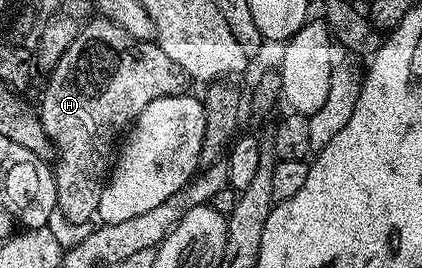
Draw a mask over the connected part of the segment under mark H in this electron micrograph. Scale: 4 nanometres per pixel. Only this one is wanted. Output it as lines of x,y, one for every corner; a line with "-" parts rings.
94,17
87,22
82,31
68,45
60,61
49,72
50,80
42,91
42,111
40,118
46,138
50,140
53,150
58,150
58,160
53,160
52,172
54,184
58,190
57,210
70,223
86,223
98,214
100,193
104,180
112,167
110,146
114,138
125,132
138,115
152,101
169,95
181,95
187,90
188,77
164,49
156,45
140,45
139,40
130,36
120,25
111,19

